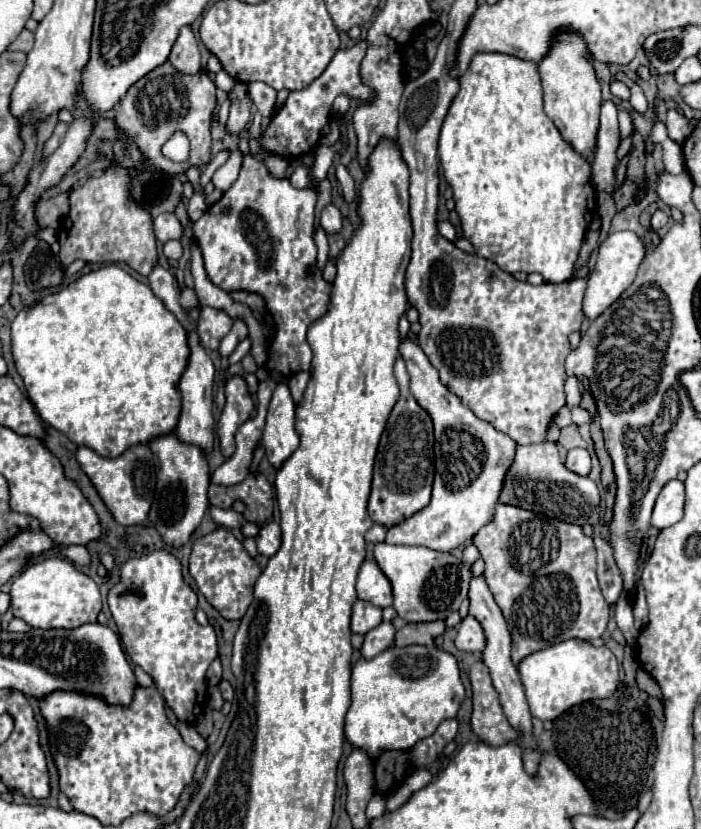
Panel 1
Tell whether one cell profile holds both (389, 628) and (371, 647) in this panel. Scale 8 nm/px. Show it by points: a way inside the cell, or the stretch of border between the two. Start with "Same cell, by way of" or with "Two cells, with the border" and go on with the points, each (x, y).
Same cell, by way of (381, 645)

